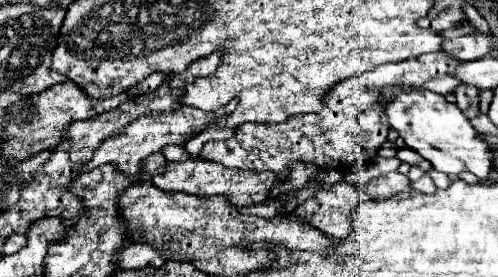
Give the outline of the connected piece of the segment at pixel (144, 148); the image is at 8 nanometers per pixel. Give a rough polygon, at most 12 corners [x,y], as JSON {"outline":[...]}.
{"outline":[[238,101],[218,111],[180,107],[146,115],[112,135],[84,171],[114,163],[136,175],[152,153],[184,145],[194,129],[230,115]]}

